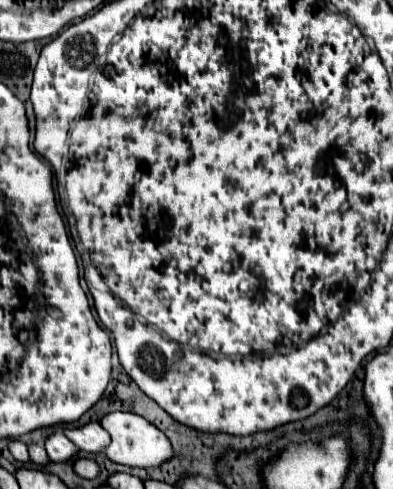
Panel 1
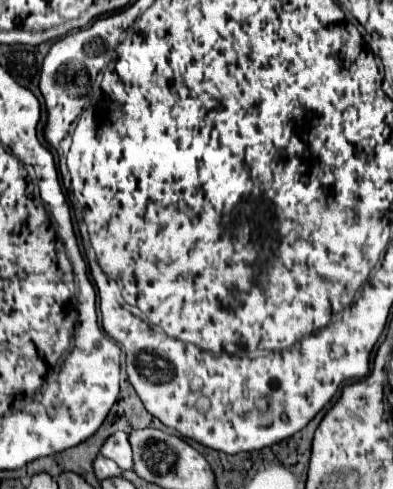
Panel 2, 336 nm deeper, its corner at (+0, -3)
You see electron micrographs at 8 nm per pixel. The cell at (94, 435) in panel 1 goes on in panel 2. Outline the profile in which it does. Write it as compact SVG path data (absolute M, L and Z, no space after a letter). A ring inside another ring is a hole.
M115 432L109 436L109 440L103 444L101 454L105 458L111 458L119 464L121 470L131 470L133 468L133 454L131 454L131 444L125 432Z

